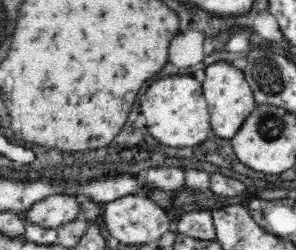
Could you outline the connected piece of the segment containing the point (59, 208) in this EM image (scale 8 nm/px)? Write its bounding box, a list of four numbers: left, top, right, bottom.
[23,193,81,229]

